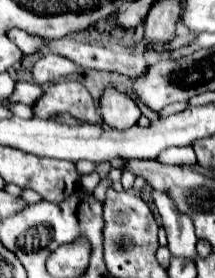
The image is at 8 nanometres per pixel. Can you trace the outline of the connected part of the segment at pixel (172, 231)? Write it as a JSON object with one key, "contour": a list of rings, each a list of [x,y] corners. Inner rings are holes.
{"contour":[[[152,189],[152,201],[154,201],[154,205],[162,217],[162,225],[168,233],[168,249],[172,251],[172,255],[194,259],[198,239],[194,235],[194,225],[190,221],[190,215],[182,213],[168,193]]]}

